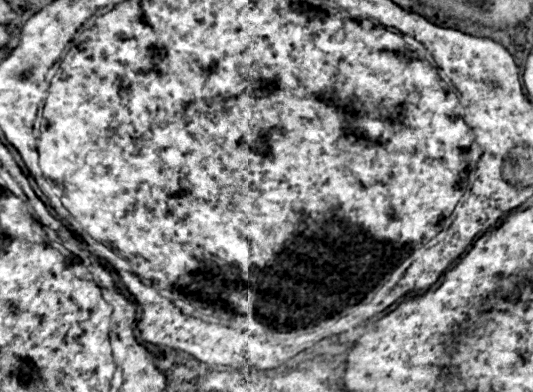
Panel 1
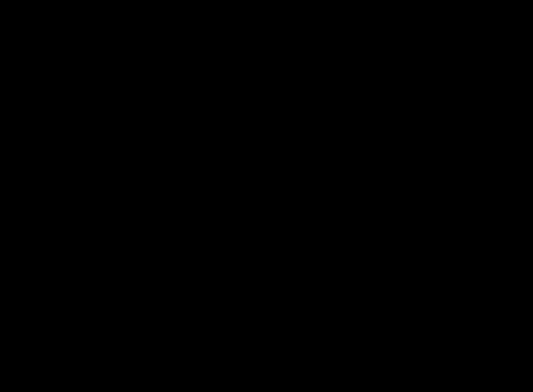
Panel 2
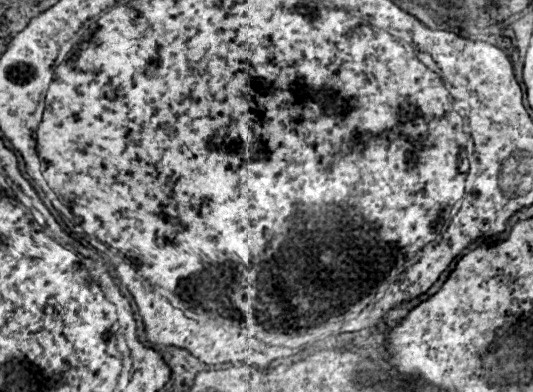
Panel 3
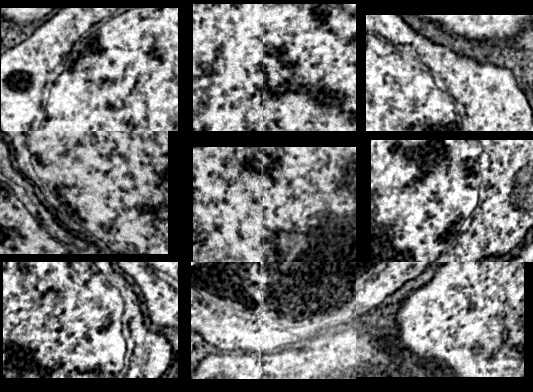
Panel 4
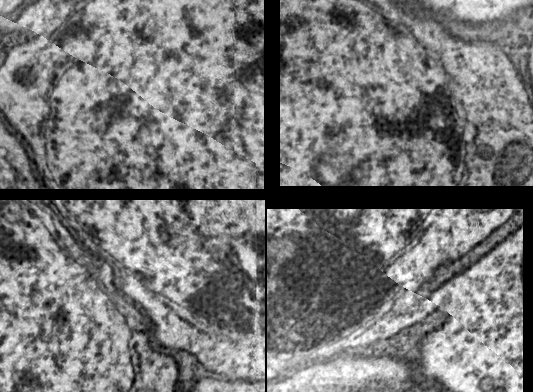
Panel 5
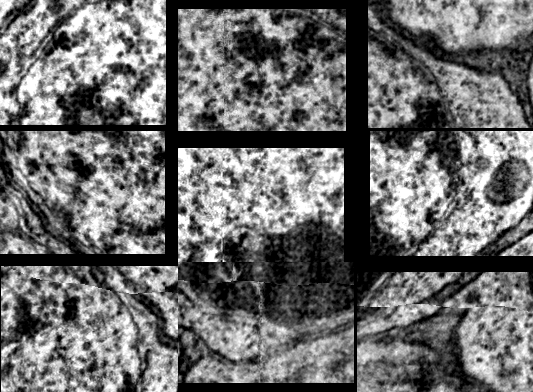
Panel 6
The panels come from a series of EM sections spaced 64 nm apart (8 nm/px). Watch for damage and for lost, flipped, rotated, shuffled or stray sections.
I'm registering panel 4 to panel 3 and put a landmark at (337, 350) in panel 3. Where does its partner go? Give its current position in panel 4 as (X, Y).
(350, 336)

